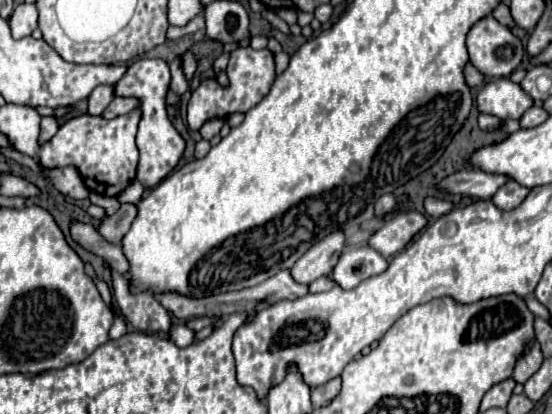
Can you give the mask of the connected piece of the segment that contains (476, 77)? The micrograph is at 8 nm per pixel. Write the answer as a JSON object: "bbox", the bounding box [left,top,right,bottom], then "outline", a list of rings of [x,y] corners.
{"bbox":[464,64,484,88],"outline":[[[466,64],[466,68],[464,68],[464,76],[466,76],[468,86],[472,86],[472,88],[480,88],[480,86],[484,86],[484,74],[480,74],[480,70],[476,70],[476,66]]]}

